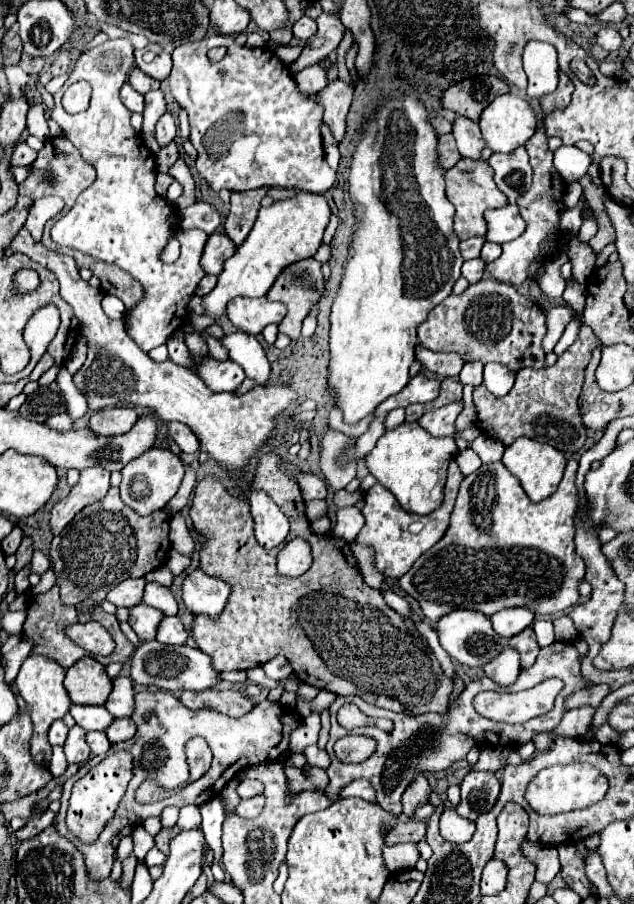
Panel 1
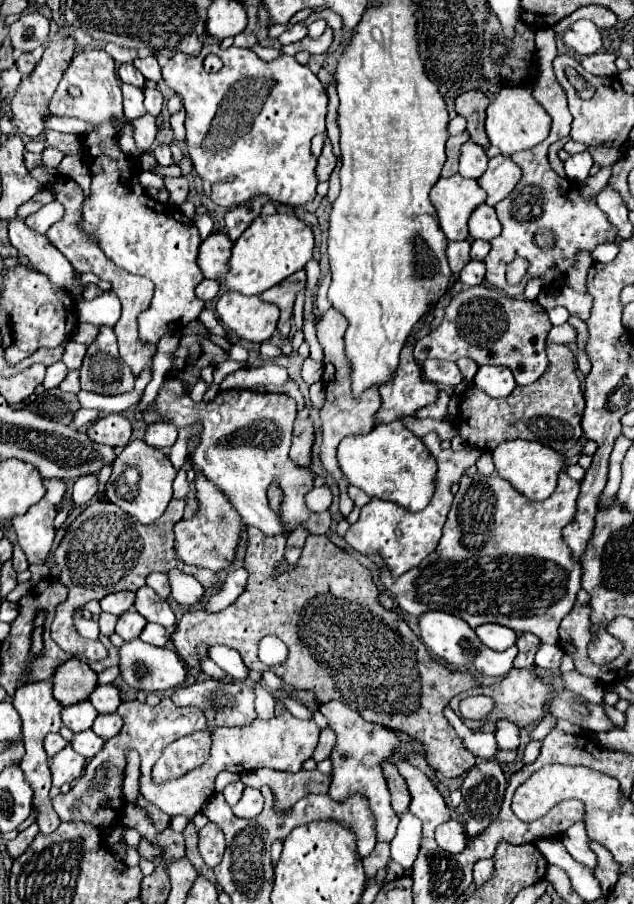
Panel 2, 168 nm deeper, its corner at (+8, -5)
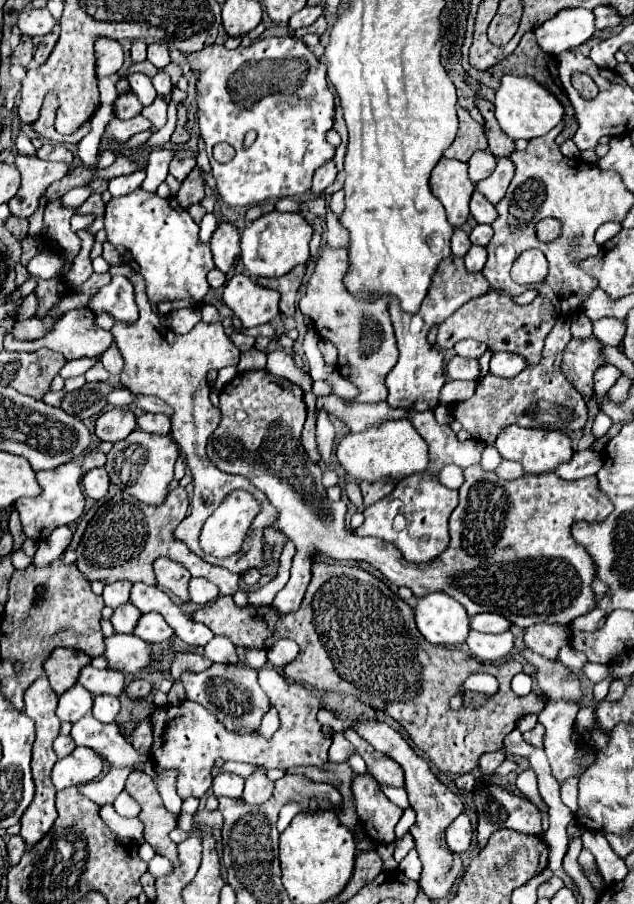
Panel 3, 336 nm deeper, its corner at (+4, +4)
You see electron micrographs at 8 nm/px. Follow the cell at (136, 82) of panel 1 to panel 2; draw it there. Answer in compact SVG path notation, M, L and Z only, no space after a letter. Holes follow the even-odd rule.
M126 63L126 65L120 65L120 69L118 69L118 75L120 75L122 83L134 85L134 87L138 87L138 89L146 89L146 79L142 77L142 73L140 73L140 71L138 71L134 65L130 65L130 63Z

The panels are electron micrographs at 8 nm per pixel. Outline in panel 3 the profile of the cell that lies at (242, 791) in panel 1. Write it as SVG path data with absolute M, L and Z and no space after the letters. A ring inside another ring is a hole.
M220 774L214 778L212 790L216 796L228 796L228 798L240 798L244 790L244 778L238 774Z

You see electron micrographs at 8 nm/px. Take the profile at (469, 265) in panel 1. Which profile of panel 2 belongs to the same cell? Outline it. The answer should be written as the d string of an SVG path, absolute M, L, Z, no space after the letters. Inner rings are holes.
M470 261L462 271L460 271L460 279L466 287L474 287L480 285L484 281L484 263L482 261Z

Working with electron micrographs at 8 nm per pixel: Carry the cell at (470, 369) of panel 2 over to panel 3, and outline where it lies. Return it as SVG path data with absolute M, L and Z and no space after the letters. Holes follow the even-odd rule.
M468 338L468 340L458 342L458 344L454 346L454 350L456 350L456 354L458 354L458 356L466 356L466 358L480 358L480 356L484 354L484 350L486 350L486 344L484 344L484 342L478 342L478 340Z

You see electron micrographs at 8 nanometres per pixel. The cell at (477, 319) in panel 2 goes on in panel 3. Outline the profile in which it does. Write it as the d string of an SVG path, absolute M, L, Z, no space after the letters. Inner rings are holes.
M490 290L482 294L480 298L466 302L460 310L456 310L438 326L436 346L442 350L448 350L448 348L454 348L454 344L464 338L474 338L474 340L484 342L494 352L504 350L504 352L524 354L528 364L536 364L540 360L544 338L548 336L548 330L552 330L556 320L558 320L558 314L552 302L548 302L548 298L536 296L528 306L518 306L512 302L508 294Z

